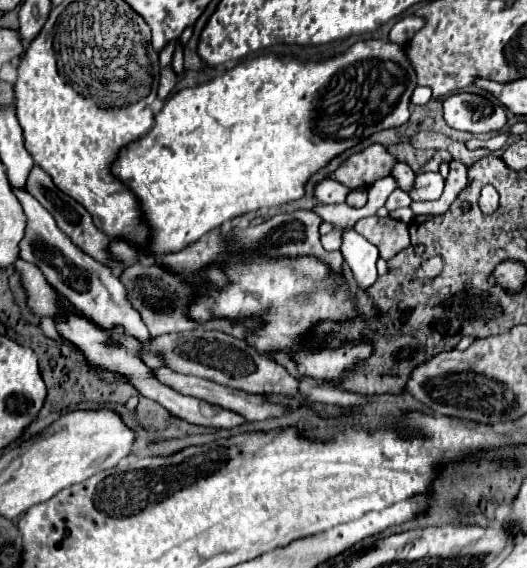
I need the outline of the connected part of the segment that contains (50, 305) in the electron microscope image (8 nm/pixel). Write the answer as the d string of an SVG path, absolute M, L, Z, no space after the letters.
M18 260L16 270L22 274L22 284L26 288L28 306L32 308L32 312L36 312L38 316L54 318L56 314L60 314L60 310L74 310L74 306L46 282L38 266Z

